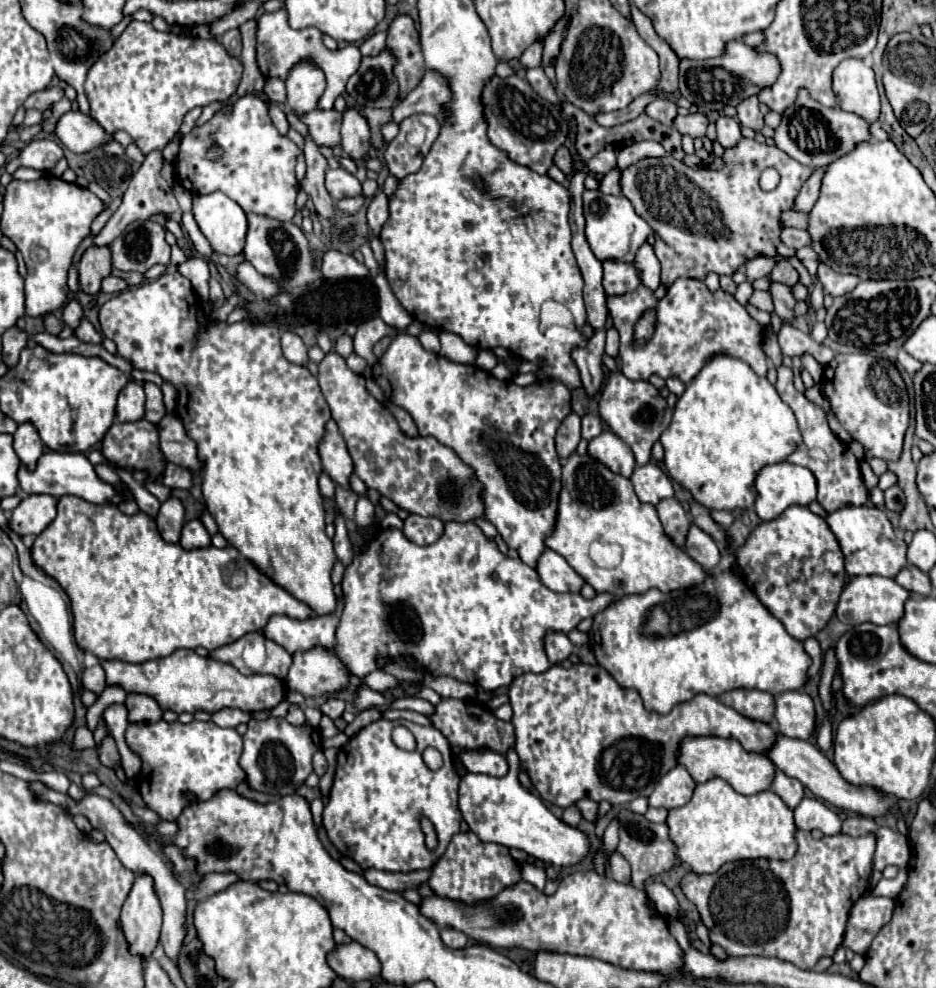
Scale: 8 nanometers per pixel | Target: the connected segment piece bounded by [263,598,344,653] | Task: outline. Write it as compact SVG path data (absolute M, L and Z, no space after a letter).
M341 598L337 602L333 615L311 617L305 621L297 621L287 615L273 615L263 629L263 635L275 641L277 645L285 647L289 653L307 651L317 645L325 649L333 649L335 629L337 629L343 608L344 599Z

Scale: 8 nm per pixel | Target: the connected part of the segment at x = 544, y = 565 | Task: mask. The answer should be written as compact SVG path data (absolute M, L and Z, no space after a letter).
M545 549L537 563L541 581L557 593L579 593L585 585L585 579L555 551Z

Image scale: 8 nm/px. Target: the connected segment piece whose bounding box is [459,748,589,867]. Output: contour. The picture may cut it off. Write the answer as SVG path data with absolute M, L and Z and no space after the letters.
M514 748L506 754L509 773L505 777L489 777L467 773L459 783L459 811L465 823L481 841L499 843L505 847L521 849L535 859L555 867L569 867L579 863L589 849L585 833L565 825L557 819L537 797L519 783L519 757Z

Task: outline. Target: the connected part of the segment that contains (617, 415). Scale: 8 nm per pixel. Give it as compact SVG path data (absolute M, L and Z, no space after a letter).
M611 371L599 393L599 415L631 447L637 465L645 465L651 459L653 443L669 427L673 411L649 381L629 381L621 371Z

